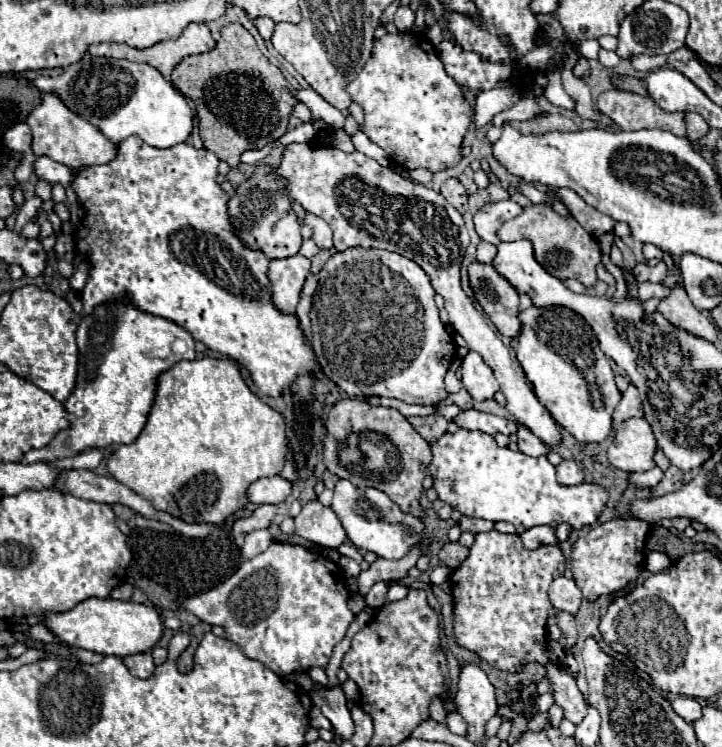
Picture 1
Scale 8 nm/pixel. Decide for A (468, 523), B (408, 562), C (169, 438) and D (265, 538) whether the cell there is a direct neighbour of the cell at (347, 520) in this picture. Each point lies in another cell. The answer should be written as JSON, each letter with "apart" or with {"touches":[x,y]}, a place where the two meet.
{"A":"apart","B":{"touches":[402,556]},"C":"apart","D":"apart"}

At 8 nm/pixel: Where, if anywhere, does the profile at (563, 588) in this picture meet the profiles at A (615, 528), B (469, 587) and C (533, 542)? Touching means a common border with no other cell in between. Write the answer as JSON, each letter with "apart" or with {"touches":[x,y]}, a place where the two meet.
{"A":{"touches":[578,587]},"B":{"touches":[548,590]},"C":"apart"}

